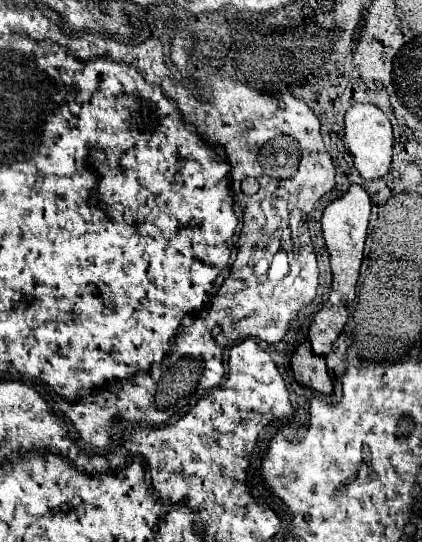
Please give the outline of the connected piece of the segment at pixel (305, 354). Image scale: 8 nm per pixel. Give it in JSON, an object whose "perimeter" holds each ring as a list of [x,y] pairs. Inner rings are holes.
{"perimeter":[[[302,344],[292,356],[292,372],[300,386],[312,388],[320,394],[332,394],[332,380],[326,370],[326,360],[322,356],[312,354],[310,344]]]}

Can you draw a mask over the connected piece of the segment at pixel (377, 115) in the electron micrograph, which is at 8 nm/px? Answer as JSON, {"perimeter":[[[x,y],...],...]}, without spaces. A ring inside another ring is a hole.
{"perimeter":[[[354,104],[346,112],[346,128],[344,128],[344,146],[354,158],[354,166],[366,180],[378,180],[390,170],[392,160],[392,124],[388,116],[374,104]]]}

